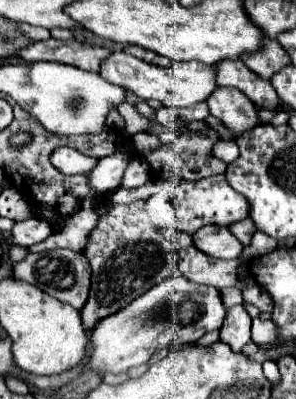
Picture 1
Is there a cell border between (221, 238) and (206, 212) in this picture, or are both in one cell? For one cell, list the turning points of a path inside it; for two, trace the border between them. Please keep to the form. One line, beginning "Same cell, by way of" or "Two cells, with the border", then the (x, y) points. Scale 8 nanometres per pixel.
Two cells, with the border (192, 236), (196, 231), (198, 231), (198, 229), (200, 229), (200, 227), (209, 226), (209, 224), (214, 224), (215, 226), (224, 226), (228, 228)

